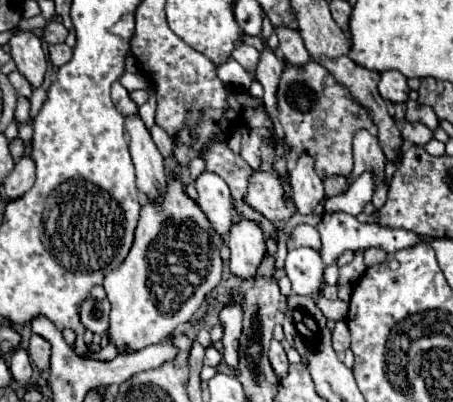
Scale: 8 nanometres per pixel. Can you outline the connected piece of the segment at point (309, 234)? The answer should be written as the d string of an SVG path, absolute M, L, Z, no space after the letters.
M299 224L291 238L289 238L289 244L287 248L293 250L293 248L299 248L299 246L307 246L307 248L313 248L313 250L321 250L321 236L319 236L319 230L315 226L309 226L309 224Z

